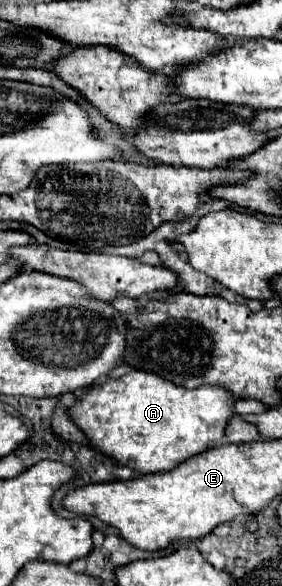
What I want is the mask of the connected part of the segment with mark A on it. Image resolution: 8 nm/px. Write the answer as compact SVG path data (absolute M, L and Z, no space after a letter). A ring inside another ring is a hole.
M131 371L119 379L105 379L83 391L77 401L69 407L69 417L89 439L91 447L99 453L111 457L119 465L125 465L137 473L159 473L177 467L187 457L193 457L207 449L207 443L213 439L225 437L225 425L235 415L233 395L219 387L197 387L185 389L175 387L171 381L161 379L155 373Z

